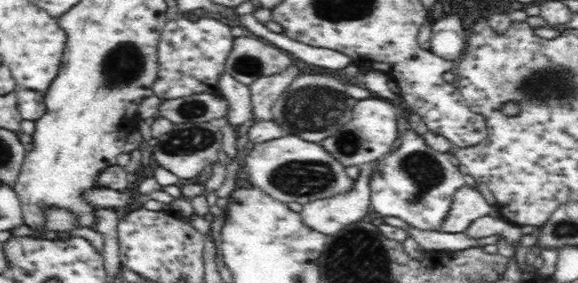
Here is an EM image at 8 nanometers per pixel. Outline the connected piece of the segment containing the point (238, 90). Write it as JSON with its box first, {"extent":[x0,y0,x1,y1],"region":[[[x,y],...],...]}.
{"extent":[217,72,252,127],"region":[[[225,72],[220,75],[217,87],[221,95],[229,100],[227,123],[237,127],[252,119],[251,92],[248,85],[244,85]]]}

